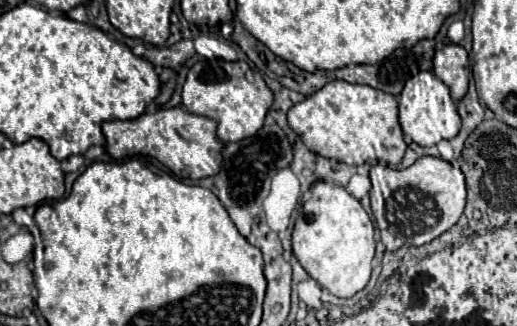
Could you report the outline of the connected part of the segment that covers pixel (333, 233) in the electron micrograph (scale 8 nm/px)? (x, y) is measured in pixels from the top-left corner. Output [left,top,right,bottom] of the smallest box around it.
[292,181,374,297]

